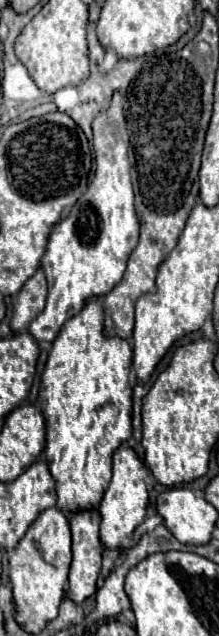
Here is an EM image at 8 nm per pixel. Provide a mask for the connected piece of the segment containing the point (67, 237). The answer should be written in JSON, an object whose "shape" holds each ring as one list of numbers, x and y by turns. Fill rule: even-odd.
{"shape":[[113,93,111,103,93,119,95,179,87,193,73,205,69,215,59,221,47,241,41,267,47,277,47,305,29,325,29,333,41,341,53,341,61,325,77,315,91,295,105,295,123,277,127,257,139,241,139,219,135,213,134,191,129,165,129,135,123,109,123,95]]}

